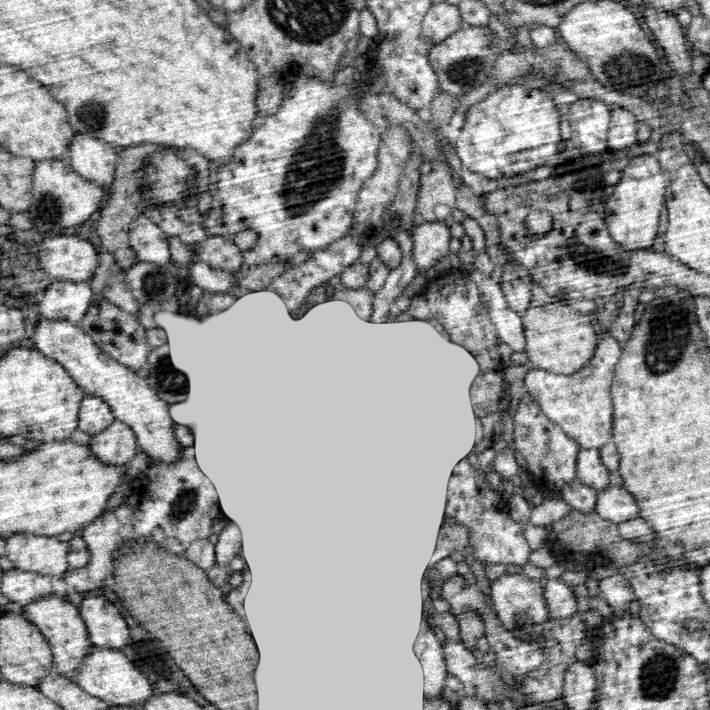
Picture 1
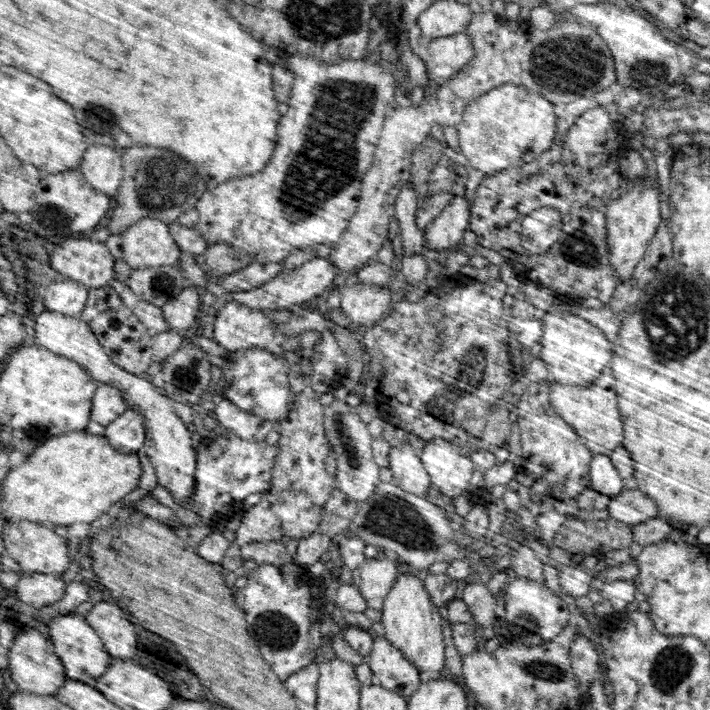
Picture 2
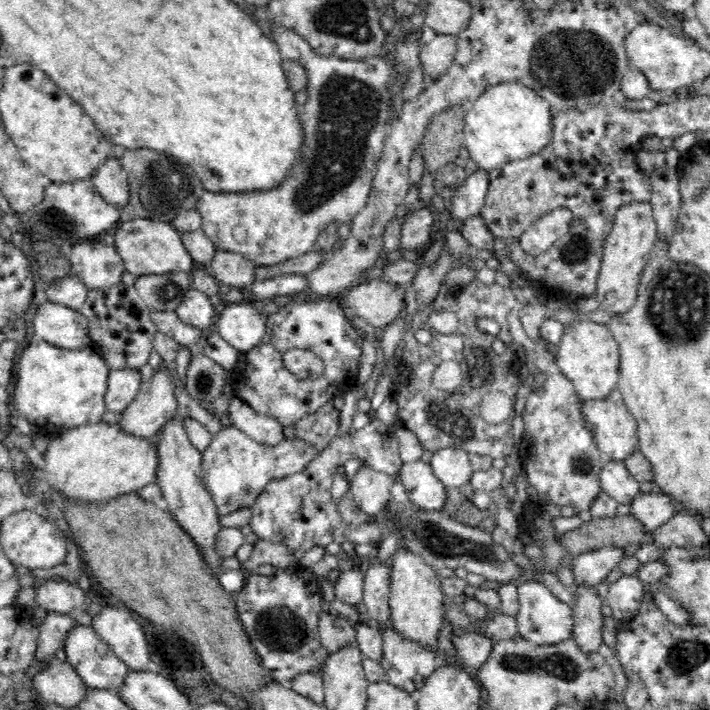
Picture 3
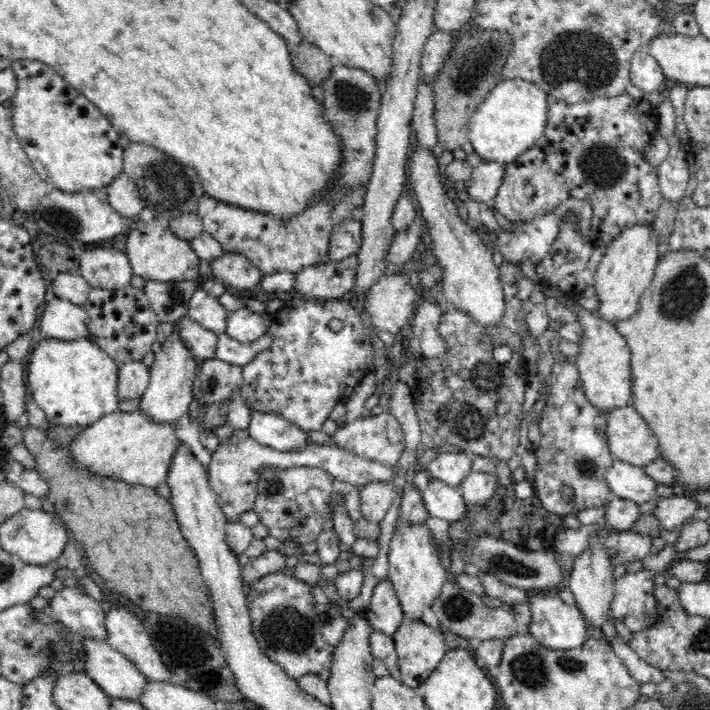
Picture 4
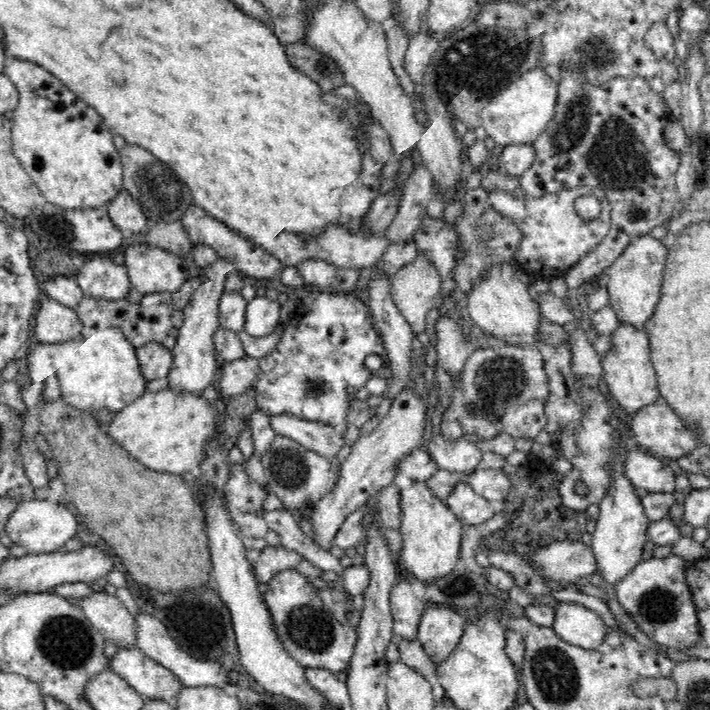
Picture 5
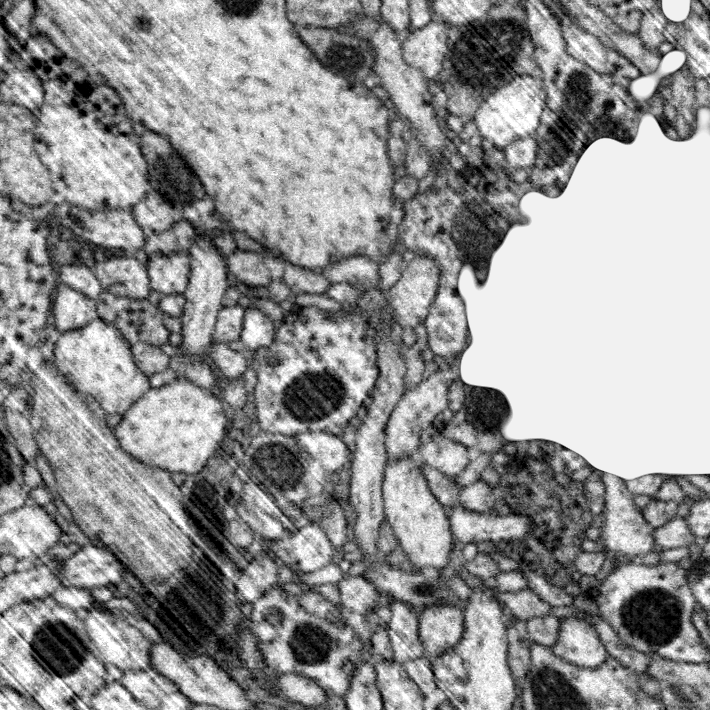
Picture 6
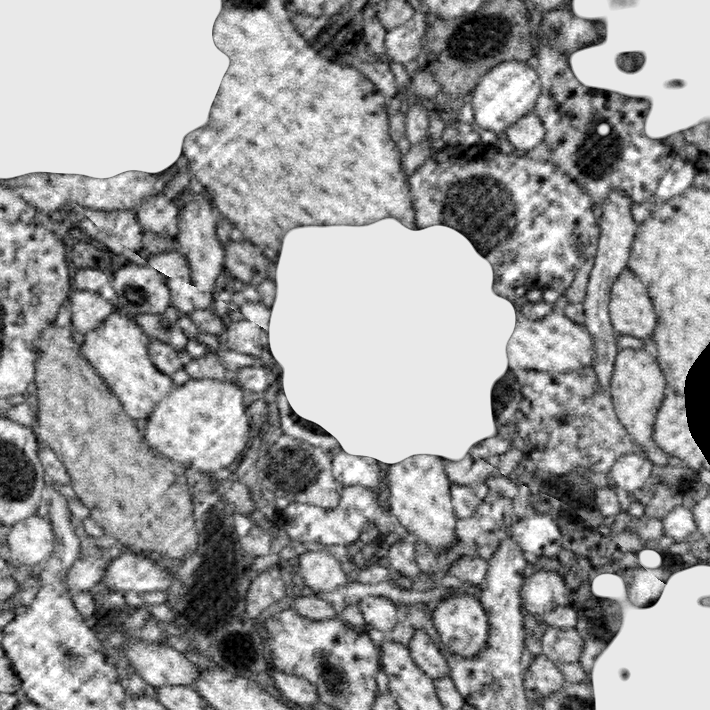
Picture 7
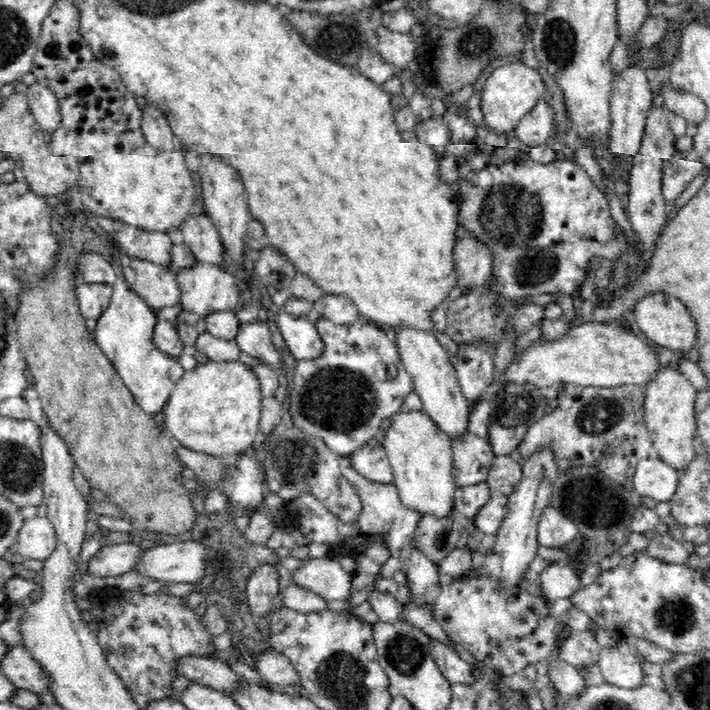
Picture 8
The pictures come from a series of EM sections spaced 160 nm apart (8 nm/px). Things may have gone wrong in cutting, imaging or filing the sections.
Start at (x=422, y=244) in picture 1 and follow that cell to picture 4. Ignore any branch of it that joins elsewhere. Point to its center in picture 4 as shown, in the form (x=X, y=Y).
(x=487, y=178)

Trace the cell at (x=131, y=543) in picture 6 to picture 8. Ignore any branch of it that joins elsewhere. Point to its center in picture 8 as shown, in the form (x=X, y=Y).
(x=136, y=466)

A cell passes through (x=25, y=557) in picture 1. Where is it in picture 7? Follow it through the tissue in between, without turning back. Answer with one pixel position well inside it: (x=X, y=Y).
(x=32, y=541)

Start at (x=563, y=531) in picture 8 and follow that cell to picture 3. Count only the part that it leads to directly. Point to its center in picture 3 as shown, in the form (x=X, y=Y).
(x=426, y=490)

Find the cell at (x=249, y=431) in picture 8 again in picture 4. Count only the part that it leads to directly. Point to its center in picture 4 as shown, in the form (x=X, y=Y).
(x=127, y=446)

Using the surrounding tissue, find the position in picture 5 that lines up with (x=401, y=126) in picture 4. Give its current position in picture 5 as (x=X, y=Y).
(x=390, y=134)

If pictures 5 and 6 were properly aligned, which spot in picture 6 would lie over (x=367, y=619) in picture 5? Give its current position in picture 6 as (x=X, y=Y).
(x=356, y=627)

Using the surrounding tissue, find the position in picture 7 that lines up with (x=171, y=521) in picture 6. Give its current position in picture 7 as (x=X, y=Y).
(x=182, y=529)

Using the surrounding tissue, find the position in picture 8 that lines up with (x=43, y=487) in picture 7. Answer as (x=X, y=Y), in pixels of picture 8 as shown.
(x=45, y=480)

